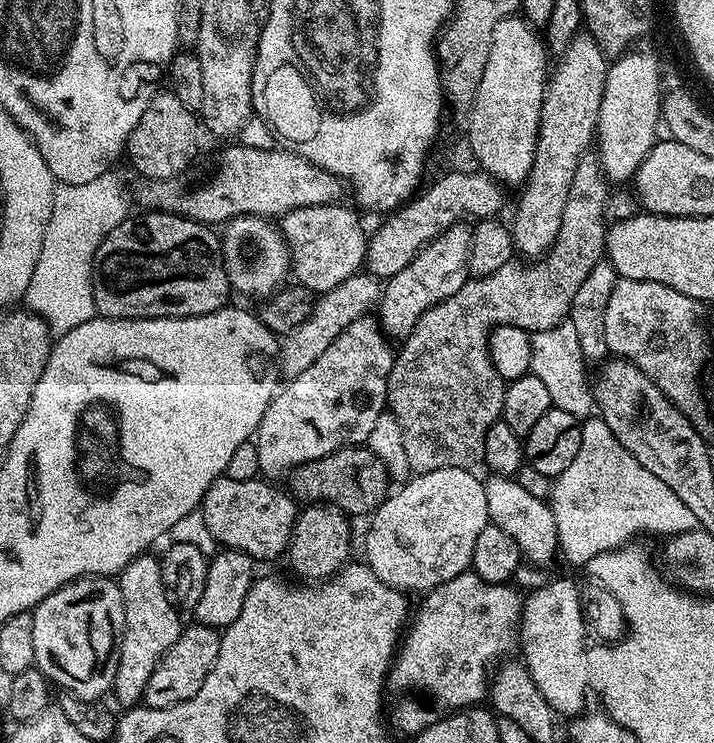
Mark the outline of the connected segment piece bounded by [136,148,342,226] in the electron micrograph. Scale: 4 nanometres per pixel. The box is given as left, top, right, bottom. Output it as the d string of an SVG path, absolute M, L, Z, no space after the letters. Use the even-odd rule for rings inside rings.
M228 148L221 154L220 170L209 184L200 184L187 192L176 178L144 180L136 196L145 204L145 209L175 212L209 226L223 225L236 216L279 218L290 210L334 204L341 199L342 184L334 174L293 152L279 151L272 148Z

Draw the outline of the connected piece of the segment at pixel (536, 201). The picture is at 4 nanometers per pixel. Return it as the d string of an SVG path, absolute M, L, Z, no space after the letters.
M587 34L576 35L557 60L560 61L551 65L544 90L532 169L516 204L516 217L510 220L515 251L524 258L539 258L556 242L574 170L578 170L578 162L594 144L596 119L610 65L604 51Z

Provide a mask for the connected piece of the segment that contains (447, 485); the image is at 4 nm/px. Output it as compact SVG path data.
M443 468L413 475L403 481L397 487L400 489L397 492L395 489L371 513L372 525L369 526L368 537L364 540L363 559L384 584L399 590L431 590L445 584L450 578L469 571L474 542L478 542L478 534L482 534L484 527L490 523L484 480L474 473L475 471L466 468Z

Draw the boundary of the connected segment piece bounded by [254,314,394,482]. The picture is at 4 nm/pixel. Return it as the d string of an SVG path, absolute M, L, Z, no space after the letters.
M372 314L362 315L326 346L326 354L314 366L291 377L288 385L277 391L254 437L256 464L263 479L279 481L283 472L291 473L301 464L339 448L360 446L367 441L388 402L388 375L394 359L394 348L388 343L379 319Z

